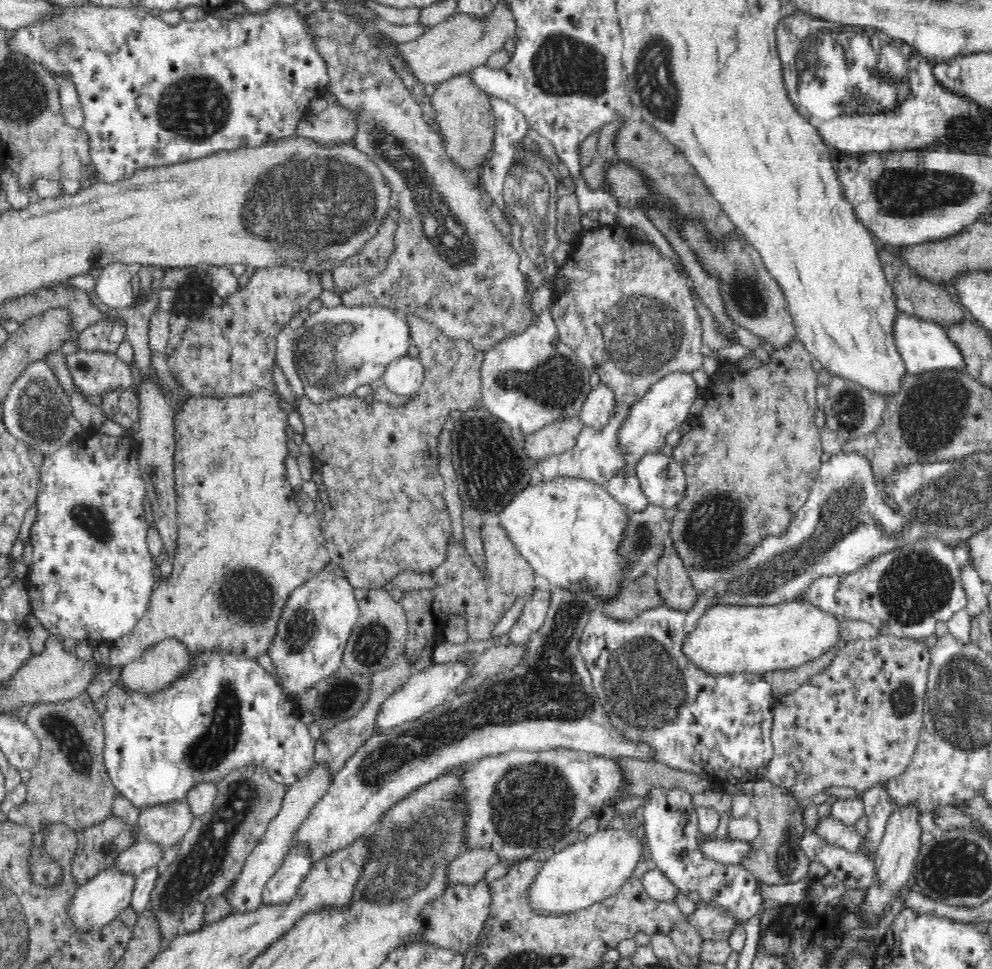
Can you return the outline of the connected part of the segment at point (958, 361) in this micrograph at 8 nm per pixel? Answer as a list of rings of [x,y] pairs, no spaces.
[[[899,311],[894,337],[896,337],[898,351],[906,361],[906,369],[908,369],[909,374],[946,370],[965,372],[967,370],[964,355],[960,352],[958,345],[950,339],[945,326]]]

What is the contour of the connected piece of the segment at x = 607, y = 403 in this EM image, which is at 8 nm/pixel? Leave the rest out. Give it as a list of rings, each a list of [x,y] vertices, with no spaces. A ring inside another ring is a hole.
[[[600,382],[586,396],[584,404],[580,407],[578,417],[584,424],[599,428],[607,423],[616,403],[617,398],[614,397],[613,390],[606,383]]]

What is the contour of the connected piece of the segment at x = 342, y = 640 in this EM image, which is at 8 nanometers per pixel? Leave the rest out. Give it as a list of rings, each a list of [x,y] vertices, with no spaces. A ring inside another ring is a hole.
[[[325,569],[318,576],[310,578],[290,594],[282,620],[278,624],[276,638],[268,652],[277,672],[276,680],[286,688],[290,697],[296,699],[309,686],[338,672],[343,648],[358,617],[359,606],[354,595],[354,587],[346,577],[336,576],[330,569]]]

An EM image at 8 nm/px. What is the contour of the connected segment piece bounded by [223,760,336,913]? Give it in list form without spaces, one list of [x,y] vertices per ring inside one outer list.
[[[313,760],[310,770],[300,780],[296,780],[292,786],[286,787],[280,812],[267,824],[264,834],[245,858],[242,870],[223,893],[232,913],[252,912],[263,903],[262,895],[266,884],[281,868],[289,848],[294,844],[300,826],[312,815],[314,808],[324,799],[324,796],[328,795],[328,790],[333,786],[334,774],[336,773],[333,773],[328,762]]]

